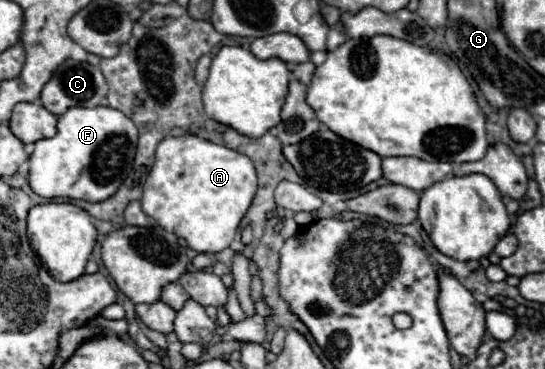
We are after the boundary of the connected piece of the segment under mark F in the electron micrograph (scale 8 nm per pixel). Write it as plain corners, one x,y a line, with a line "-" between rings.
70,107
58,117
58,133
50,139
40,139
34,153
30,155
30,187
40,197
70,197
84,201
104,201
118,191
128,171
132,169
132,159
136,153
138,131
136,125
114,107

